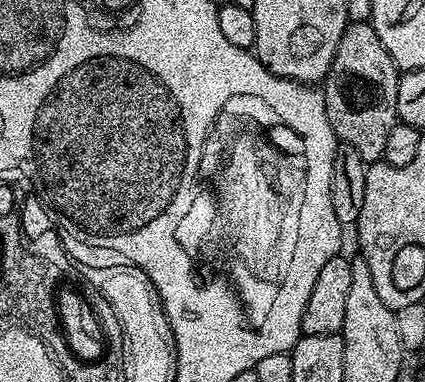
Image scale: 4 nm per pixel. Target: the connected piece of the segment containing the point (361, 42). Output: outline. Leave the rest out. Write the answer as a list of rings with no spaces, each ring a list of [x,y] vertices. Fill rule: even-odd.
[[[355,21],[348,24],[345,35],[341,35],[341,43],[337,47],[337,55],[333,55],[331,70],[322,82],[325,111],[329,115],[329,123],[333,127],[336,138],[342,144],[353,147],[357,155],[368,163],[383,160],[385,143],[389,140],[389,131],[399,121],[397,115],[397,83],[401,71],[393,63],[389,51],[385,51],[385,43],[377,39],[377,31],[366,21]]]

